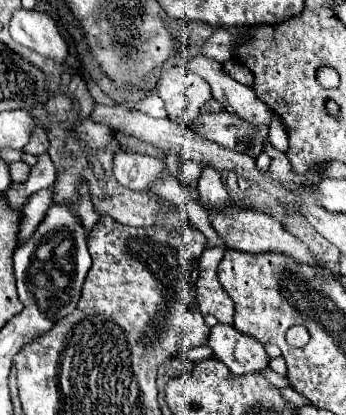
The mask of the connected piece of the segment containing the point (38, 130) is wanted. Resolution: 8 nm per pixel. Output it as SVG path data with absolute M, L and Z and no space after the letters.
M36 126L34 130L32 130L32 134L30 134L30 142L24 146L24 152L30 152L30 154L34 154L34 156L38 156L38 154L42 154L42 152L46 152L48 150L48 138L46 138L46 132L44 132L44 128L42 126Z

